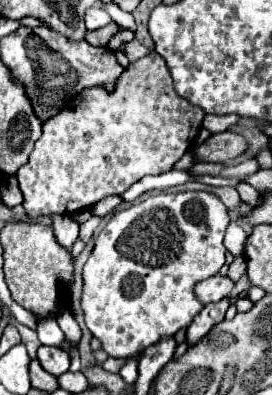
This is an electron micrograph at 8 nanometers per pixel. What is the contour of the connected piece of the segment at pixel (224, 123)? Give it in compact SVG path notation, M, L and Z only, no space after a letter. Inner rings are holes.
M207 114L207 116L205 116L205 120L203 120L203 126L205 126L209 132L217 134L217 132L225 132L229 126L237 124L239 120L241 120L241 118L239 118L237 114L227 114L227 116L215 116L215 114Z

